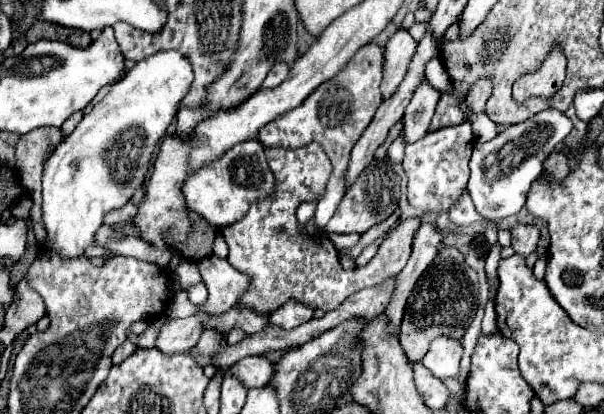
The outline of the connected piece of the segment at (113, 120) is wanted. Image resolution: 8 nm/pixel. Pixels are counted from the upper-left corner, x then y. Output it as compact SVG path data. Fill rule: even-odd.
M161 51L139 61L99 103L93 105L71 133L73 137L69 135L45 161L41 211L47 235L45 241L39 243L41 251L57 253L61 259L81 257L85 249L93 245L105 213L121 209L137 189L143 189L157 145L175 119L179 103L189 93L191 83L193 67L189 59L179 51ZM127 129L145 131L145 147L141 159L137 159L137 167L131 169L131 179L127 183L119 183L107 165L107 153L119 143L121 133Z

